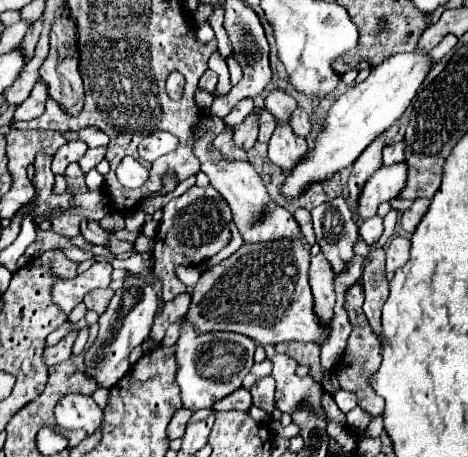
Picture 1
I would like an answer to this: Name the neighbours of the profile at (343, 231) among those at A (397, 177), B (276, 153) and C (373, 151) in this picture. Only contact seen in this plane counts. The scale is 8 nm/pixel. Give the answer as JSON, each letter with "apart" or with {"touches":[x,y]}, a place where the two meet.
{"A":{"touches":[355,218]},"B":"apart","C":{"touches":[350,206]}}

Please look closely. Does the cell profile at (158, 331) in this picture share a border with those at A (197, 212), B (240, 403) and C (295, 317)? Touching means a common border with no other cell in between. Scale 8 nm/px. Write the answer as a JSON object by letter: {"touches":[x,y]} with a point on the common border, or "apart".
{"A":{"touches":[177,295]},"B":"apart","C":{"touches":[189,305]}}

